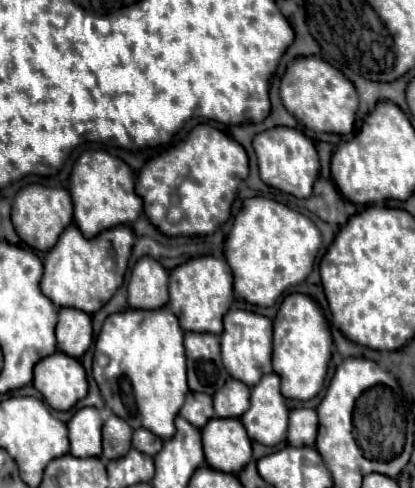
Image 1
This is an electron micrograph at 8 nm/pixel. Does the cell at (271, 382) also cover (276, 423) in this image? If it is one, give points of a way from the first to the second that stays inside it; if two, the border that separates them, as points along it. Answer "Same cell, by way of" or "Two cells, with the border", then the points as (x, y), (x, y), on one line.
Same cell, by way of (267, 388), (283, 420)

